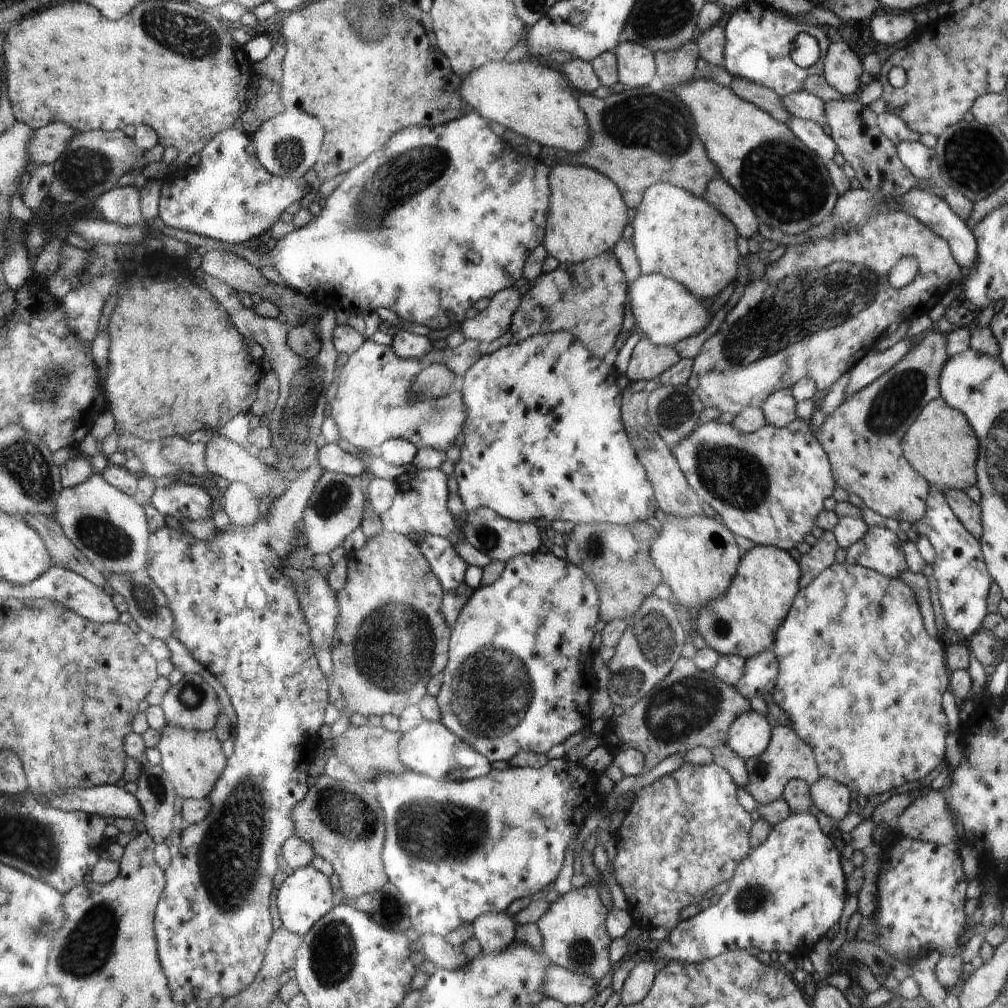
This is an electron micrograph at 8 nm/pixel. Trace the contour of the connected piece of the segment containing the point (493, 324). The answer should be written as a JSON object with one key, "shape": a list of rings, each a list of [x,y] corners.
{"shape":[[[518,286],[501,290],[489,302],[476,318],[468,320],[462,330],[466,339],[477,340],[483,346],[496,341],[502,334],[508,332],[512,326],[513,314],[517,312],[522,301],[522,294],[518,292]]]}

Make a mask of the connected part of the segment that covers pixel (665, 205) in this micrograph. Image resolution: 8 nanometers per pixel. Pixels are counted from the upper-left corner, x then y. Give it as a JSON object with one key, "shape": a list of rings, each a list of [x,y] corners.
{"shape":[[[654,183],[636,209],[631,239],[642,275],[658,273],[682,283],[704,300],[732,283],[738,270],[737,227],[714,205],[670,183]]]}

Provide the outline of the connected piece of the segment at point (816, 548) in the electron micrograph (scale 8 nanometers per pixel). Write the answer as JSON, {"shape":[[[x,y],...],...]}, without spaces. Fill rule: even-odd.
{"shape":[[[824,531],[816,544],[811,546],[810,552],[801,555],[798,561],[801,570],[799,588],[808,586],[825,568],[835,563],[838,547],[833,531]]]}

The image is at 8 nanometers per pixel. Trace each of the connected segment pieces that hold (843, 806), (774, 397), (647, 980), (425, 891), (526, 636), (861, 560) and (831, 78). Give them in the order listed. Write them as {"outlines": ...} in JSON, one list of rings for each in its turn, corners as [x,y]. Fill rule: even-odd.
{"outlines":[[[[822,777],[812,785],[813,802],[836,822],[842,820],[855,804],[855,794],[841,782]]],[[[783,388],[772,393],[760,408],[772,426],[783,427],[797,417],[796,403],[791,389]]],[[[654,960],[637,962],[630,970],[625,984],[621,989],[621,1004],[623,1006],[633,1005],[640,1002],[653,985],[656,974]]],[[[550,760],[544,768],[506,768],[506,770],[491,770],[485,777],[470,779],[469,781],[437,781],[425,774],[408,771],[402,774],[380,773],[378,778],[373,778],[376,788],[372,786],[372,792],[378,794],[378,802],[385,813],[386,830],[390,830],[390,838],[386,838],[386,874],[390,874],[390,882],[398,888],[400,896],[409,908],[411,928],[419,935],[438,935],[446,937],[454,929],[466,923],[473,923],[483,914],[500,913],[506,910],[514,900],[532,896],[552,884],[562,868],[566,848],[572,840],[572,836],[578,834],[582,828],[586,816],[590,811],[605,812],[603,822],[608,820],[618,809],[624,809],[632,804],[632,797],[626,795],[609,794],[608,800],[600,800],[600,794],[596,792],[596,778],[594,773],[585,770],[582,762],[566,760]]],[[[527,554],[518,555],[514,562],[508,562],[506,570],[502,571],[500,578],[486,586],[479,586],[475,589],[472,597],[466,601],[460,616],[452,626],[452,639],[449,641],[449,660],[445,666],[443,684],[436,697],[439,709],[441,710],[441,720],[458,738],[469,743],[474,750],[481,752],[491,761],[510,760],[516,752],[520,750],[534,750],[546,754],[552,746],[564,742],[568,736],[583,732],[591,722],[588,722],[590,713],[590,699],[597,691],[595,679],[595,664],[597,656],[590,650],[590,642],[596,634],[598,622],[598,590],[592,584],[592,579],[586,576],[585,571],[580,570],[575,564],[567,560],[558,560],[554,554]]],[[[882,526],[869,527],[862,540],[849,546],[846,563],[860,565],[887,577],[898,578],[908,570],[908,564],[900,551],[902,535],[897,535]]],[[[836,37],[830,45],[828,56],[824,57],[824,62],[822,75],[833,89],[846,96],[858,92],[860,76],[864,70],[858,56],[848,48],[846,42]]]]}

